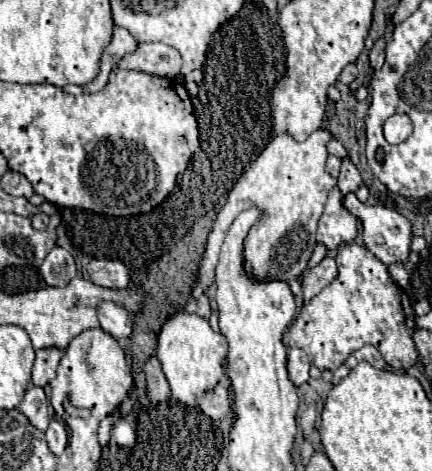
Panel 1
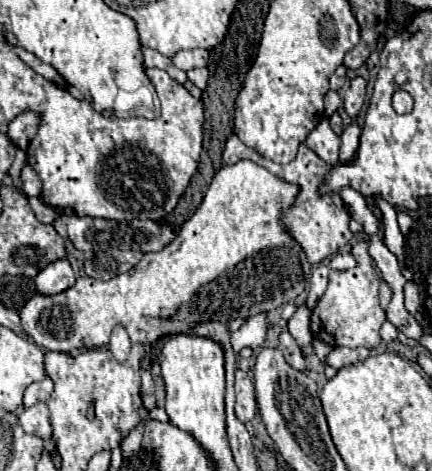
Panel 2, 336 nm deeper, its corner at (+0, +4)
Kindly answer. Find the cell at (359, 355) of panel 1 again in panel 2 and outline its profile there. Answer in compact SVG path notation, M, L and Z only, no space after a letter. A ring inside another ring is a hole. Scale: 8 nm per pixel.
M337 347L337 349L333 349L333 351L329 353L329 357L327 357L327 365L335 367L335 369L341 369L341 367L345 367L345 365L353 365L353 363L357 363L359 359L363 361L363 359L367 359L369 355L371 355L371 353L369 353L369 349L365 349L365 347L357 347L357 349Z

